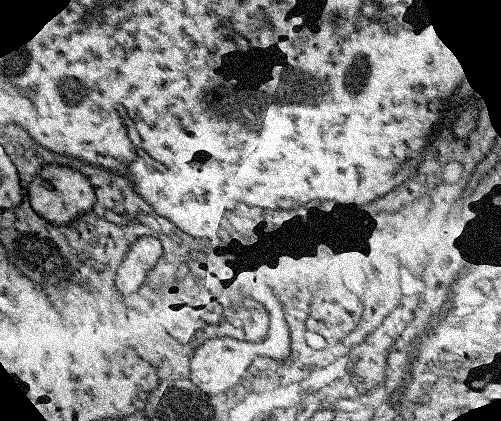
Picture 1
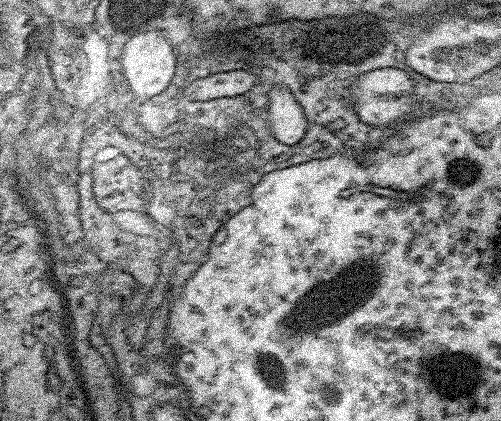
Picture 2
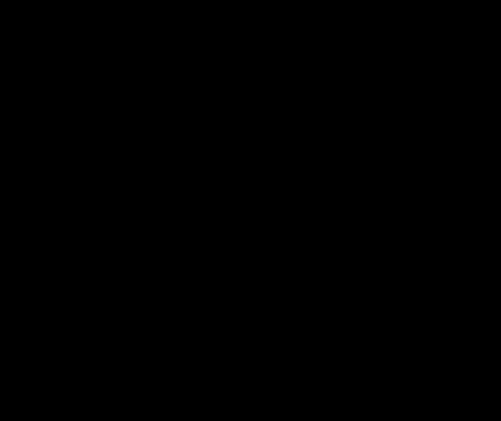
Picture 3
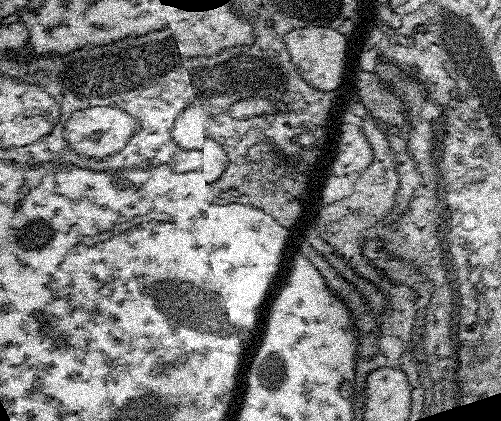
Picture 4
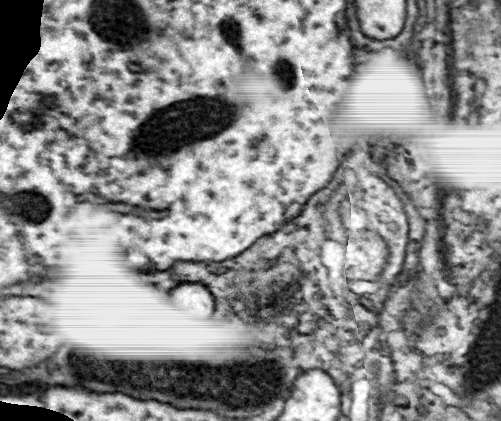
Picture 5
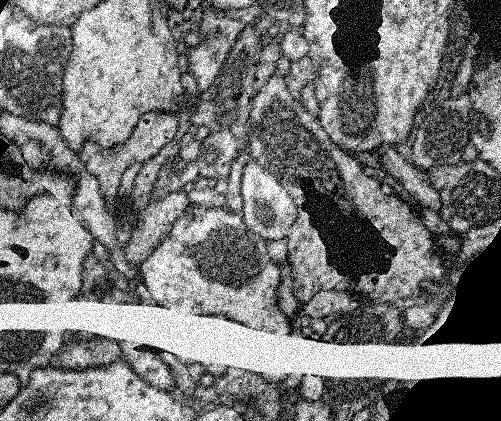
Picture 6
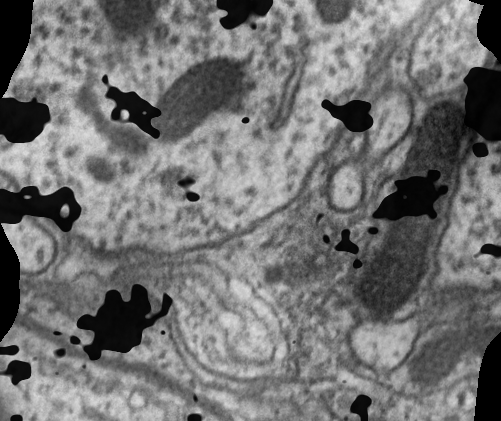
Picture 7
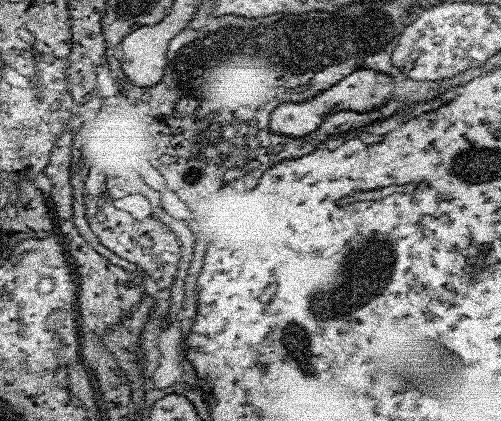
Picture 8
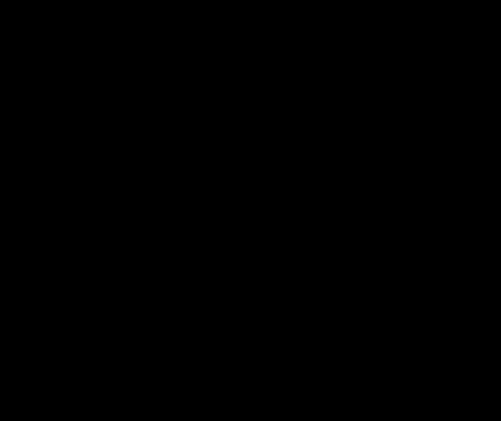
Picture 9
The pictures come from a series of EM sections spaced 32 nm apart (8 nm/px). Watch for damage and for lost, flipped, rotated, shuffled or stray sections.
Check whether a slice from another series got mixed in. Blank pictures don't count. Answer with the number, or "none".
6

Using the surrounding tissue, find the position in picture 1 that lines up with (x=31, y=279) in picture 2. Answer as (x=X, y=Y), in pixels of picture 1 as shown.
(x=459, y=318)

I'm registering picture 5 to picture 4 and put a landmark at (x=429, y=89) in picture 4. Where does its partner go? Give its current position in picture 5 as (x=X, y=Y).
(x=451, y=311)

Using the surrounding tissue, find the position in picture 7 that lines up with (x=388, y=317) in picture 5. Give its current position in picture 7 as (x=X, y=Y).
(x=295, y=393)

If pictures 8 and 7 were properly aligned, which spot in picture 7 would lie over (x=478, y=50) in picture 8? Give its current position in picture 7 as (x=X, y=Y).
(x=450, y=17)

